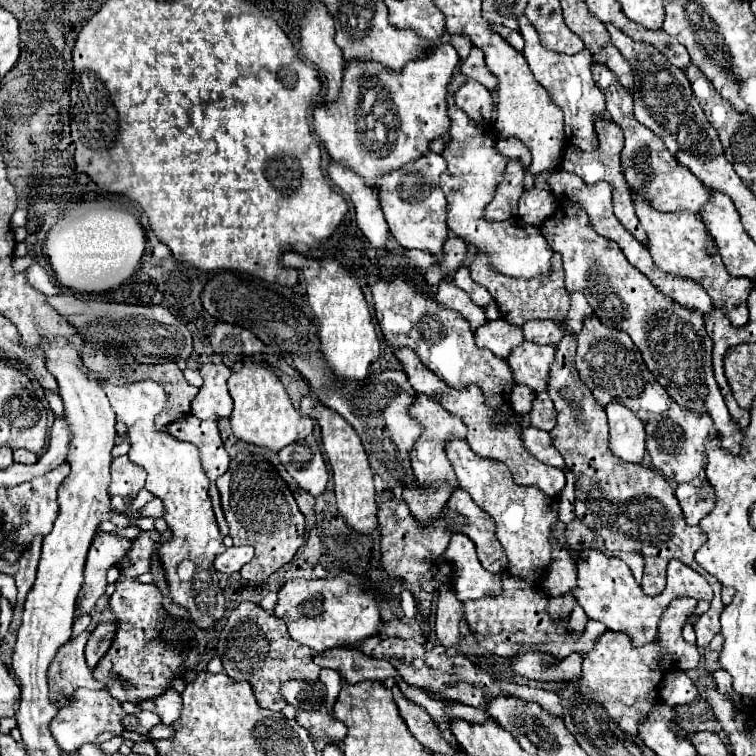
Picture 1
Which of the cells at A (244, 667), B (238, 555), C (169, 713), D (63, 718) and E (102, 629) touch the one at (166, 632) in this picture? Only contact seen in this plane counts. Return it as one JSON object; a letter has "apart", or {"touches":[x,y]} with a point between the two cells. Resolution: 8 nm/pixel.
{"A":"apart","B":"apart","C":{"touches":[162,693]},"D":{"touches":[112,695]},"E":{"touches":[109,646]}}

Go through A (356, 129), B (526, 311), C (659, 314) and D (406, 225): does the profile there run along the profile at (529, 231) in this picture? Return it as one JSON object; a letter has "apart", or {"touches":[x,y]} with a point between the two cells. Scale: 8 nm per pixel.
{"A":{"touches":[447,100]},"B":{"touches":[511,276]},"C":{"touches":[546,240]},"D":{"touches":[442,189]}}

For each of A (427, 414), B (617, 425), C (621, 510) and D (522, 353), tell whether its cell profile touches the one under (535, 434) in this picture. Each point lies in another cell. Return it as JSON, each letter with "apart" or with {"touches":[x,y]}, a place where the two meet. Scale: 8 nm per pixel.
{"A":"apart","B":"apart","C":{"touches":[556,449]},"D":"apart"}

